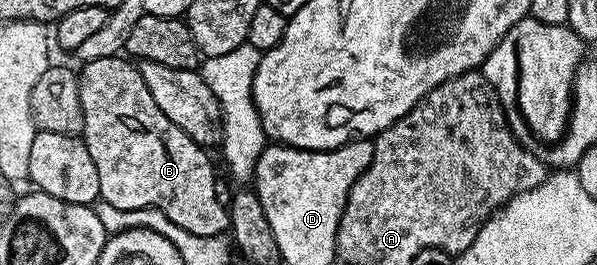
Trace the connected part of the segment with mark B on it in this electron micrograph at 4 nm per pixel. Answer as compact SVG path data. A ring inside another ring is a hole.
M120 55L98 57L98 61L90 61L79 68L78 78L84 118L82 138L98 168L100 199L114 205L114 209L127 211L157 207L174 221L174 225L182 225L186 233L198 233L198 237L224 235L229 230L228 208L218 205L214 194L218 171L208 160L209 152L186 137L186 133L158 109L154 97L150 97L150 89L146 89L146 81L142 81L139 66Z

